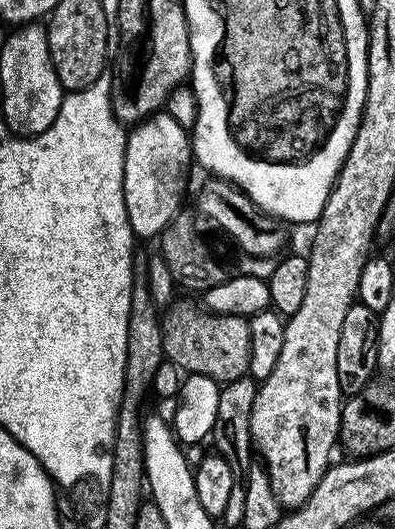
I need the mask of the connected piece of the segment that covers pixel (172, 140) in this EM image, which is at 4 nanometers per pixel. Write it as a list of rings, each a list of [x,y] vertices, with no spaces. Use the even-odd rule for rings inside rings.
[[[158,112],[136,125],[127,135],[123,197],[132,233],[155,238],[180,211],[189,164],[193,162],[193,142],[188,129],[166,112]]]

